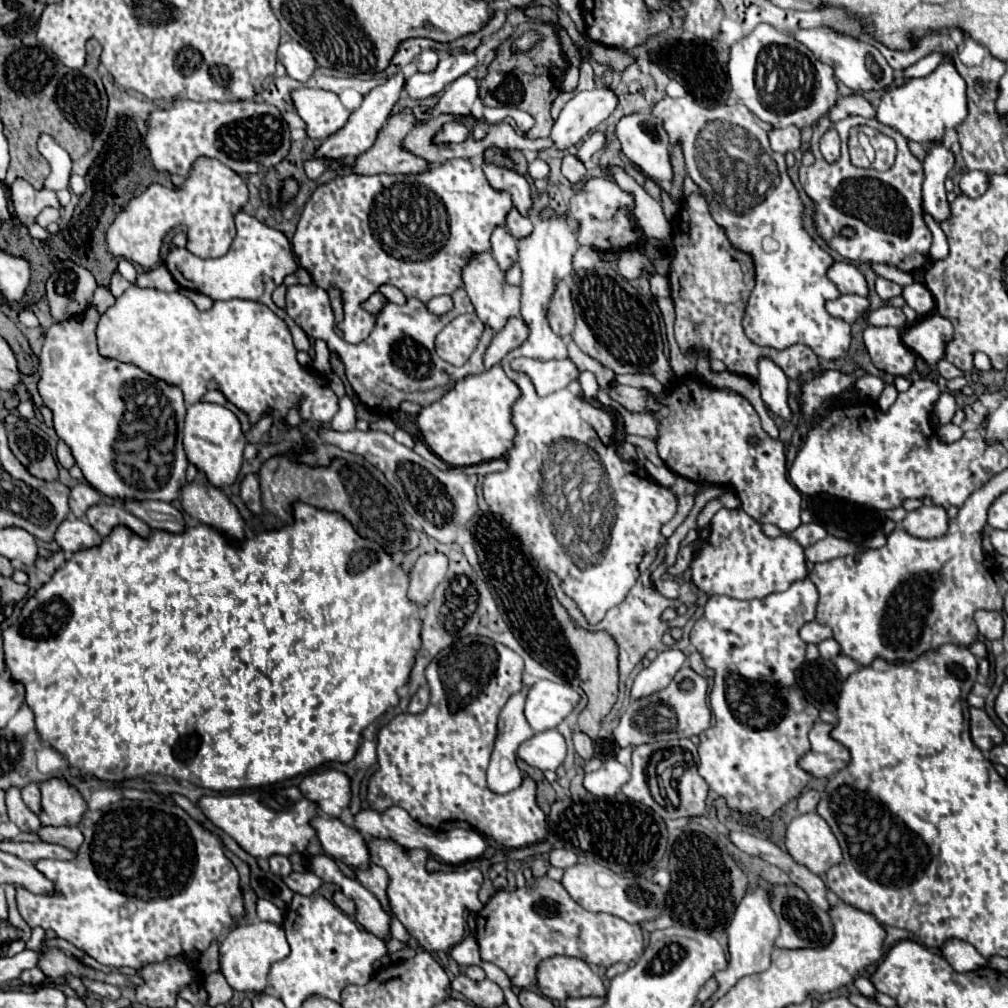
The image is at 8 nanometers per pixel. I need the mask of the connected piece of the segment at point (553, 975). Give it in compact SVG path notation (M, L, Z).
M555 956L539 964L537 986L543 996L565 1002L567 998L581 996L605 996L607 986L603 978L591 970L581 958Z

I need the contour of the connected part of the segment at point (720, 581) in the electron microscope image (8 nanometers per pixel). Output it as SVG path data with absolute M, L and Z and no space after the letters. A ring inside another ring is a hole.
M741 508L737 510L719 510L711 520L711 534L705 540L701 552L691 562L691 580L697 584L699 590L707 594L725 594L737 600L753 600L753 598L765 598L773 592L787 590L795 580L807 576L805 566L805 554L803 546L797 544L793 538L781 536L781 538L767 538L761 532L761 524L755 522L751 516L743 514Z

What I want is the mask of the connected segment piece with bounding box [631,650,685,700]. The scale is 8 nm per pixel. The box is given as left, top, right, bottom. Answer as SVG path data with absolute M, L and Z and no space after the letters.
M663 650L647 668L643 668L631 688L631 698L639 700L643 696L663 690L677 670L683 666L685 654L679 650Z

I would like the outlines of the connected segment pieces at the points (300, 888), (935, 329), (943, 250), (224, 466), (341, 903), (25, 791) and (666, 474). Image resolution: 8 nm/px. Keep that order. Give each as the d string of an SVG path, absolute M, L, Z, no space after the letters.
M291 872L289 876L283 878L283 882L285 882L293 892L303 894L303 896L317 892L319 886L321 886L321 878L315 876L313 872Z
M931 312L903 330L903 342L913 352L917 352L929 366L935 366L945 356L943 346L951 340L951 334L951 322L939 312Z
M923 214L923 220L927 222L927 226L929 226L929 230L931 230L931 234L933 234L933 244L931 244L931 258L933 260L941 260L941 258L945 258L947 256L947 252L949 252L949 248L947 248L947 238L945 238L945 234L943 234L943 230L939 228L939 224L933 220L933 216L931 214Z
M197 402L187 408L183 446L187 450L189 462L195 464L199 470L203 470L207 480L213 486L221 488L221 486L229 486L235 482L241 470L243 448L247 446L247 438L241 430L241 422L229 408L221 404L211 404L211 402Z
M337 890L337 892L333 894L333 902L335 902L345 914L351 914L351 916L355 914L355 904L353 904L341 890Z
M29 782L27 786L21 788L21 794L23 794L23 802L35 812L39 814L41 810L41 792L39 792L39 786L35 782Z
M646 458L640 459L638 461L638 464L643 466L643 469L649 474L649 476L653 476L659 484L663 484L663 486L671 486L673 482L675 482L675 474L671 472L670 470L667 470L667 468L655 468L653 464Z

